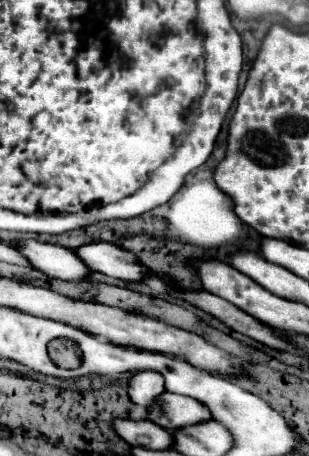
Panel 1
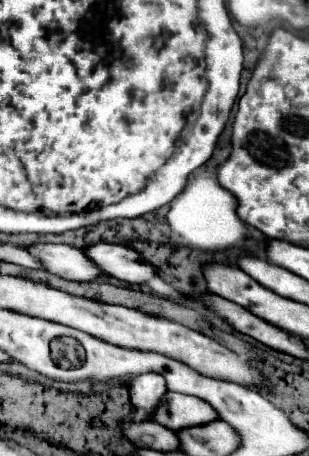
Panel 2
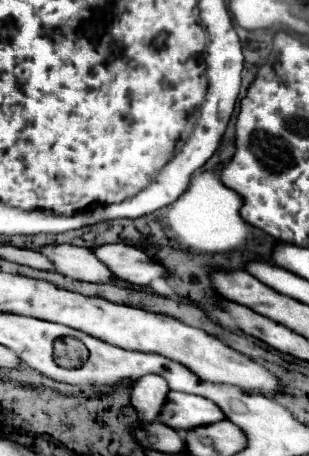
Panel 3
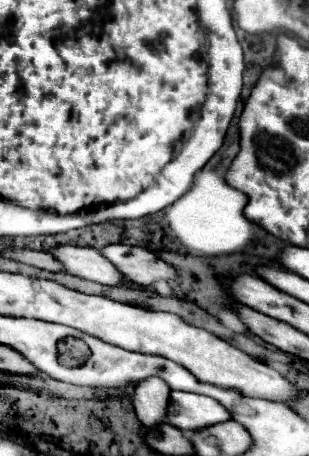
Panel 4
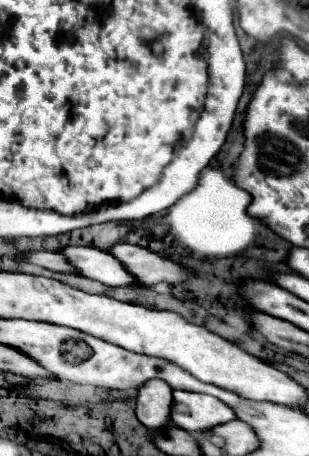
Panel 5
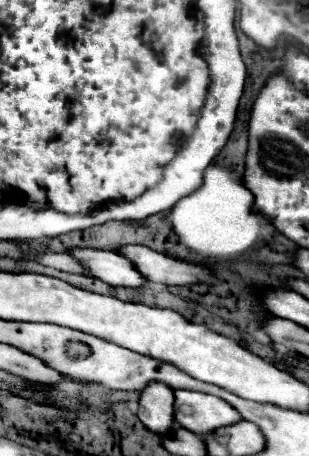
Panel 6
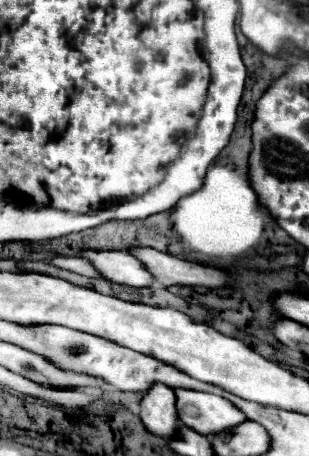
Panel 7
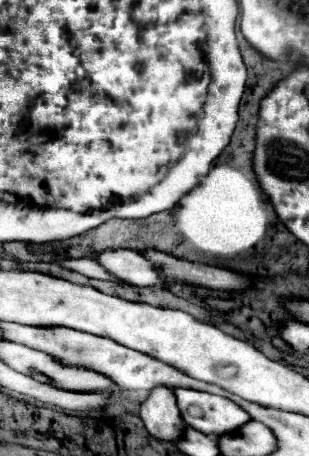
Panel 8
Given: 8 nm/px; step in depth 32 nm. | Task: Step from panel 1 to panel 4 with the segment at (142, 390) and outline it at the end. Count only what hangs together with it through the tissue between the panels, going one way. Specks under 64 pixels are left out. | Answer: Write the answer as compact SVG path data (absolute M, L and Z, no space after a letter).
M156 376L144 378L134 386L132 404L136 408L138 420L146 428L154 428L156 424L162 422L168 406L168 394L170 394L168 384Z

